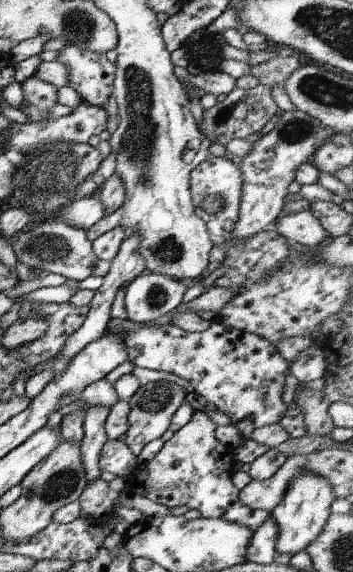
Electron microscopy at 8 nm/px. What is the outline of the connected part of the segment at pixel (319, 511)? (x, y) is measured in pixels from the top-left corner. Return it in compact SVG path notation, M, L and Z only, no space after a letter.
M313 471L296 474L289 482L281 500L269 512L278 526L278 539L275 550L277 555L282 552L295 554L305 547L322 531L323 525L330 515L329 505L334 494L330 482Z

